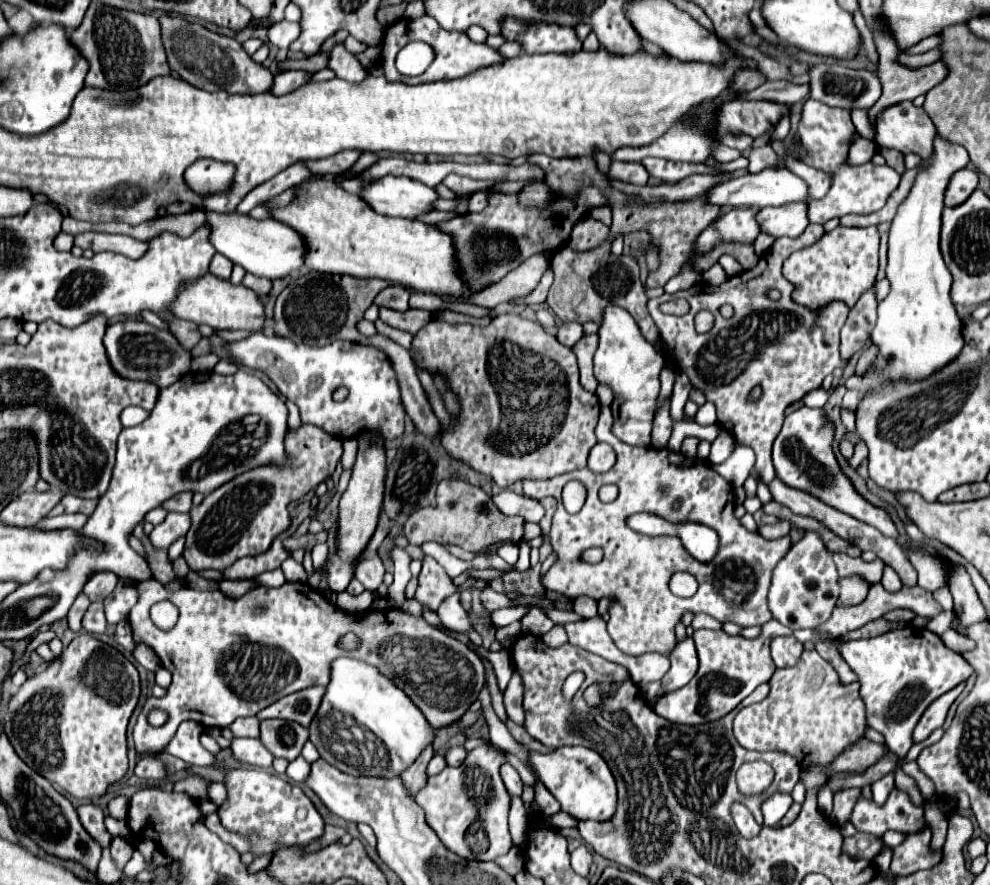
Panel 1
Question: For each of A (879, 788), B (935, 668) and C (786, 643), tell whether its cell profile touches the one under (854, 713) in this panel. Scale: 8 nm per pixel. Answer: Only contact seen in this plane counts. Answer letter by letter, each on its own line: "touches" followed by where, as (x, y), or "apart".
A: apart
B: touches (863, 702)
C: touches (792, 665)

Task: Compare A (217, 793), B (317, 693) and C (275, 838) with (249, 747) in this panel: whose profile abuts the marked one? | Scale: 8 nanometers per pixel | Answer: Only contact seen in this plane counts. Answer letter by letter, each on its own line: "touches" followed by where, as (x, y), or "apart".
A: apart
B: apart
C: touches (255, 766)

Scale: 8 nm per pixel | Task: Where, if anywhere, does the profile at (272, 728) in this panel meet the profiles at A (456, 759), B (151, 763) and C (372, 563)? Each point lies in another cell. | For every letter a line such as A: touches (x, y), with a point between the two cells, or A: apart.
A: apart
B: apart
C: apart

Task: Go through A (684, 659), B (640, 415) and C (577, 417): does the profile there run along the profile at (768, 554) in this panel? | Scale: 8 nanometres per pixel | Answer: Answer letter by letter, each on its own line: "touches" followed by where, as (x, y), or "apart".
A: touches (672, 649)
B: touches (620, 439)
C: touches (555, 476)

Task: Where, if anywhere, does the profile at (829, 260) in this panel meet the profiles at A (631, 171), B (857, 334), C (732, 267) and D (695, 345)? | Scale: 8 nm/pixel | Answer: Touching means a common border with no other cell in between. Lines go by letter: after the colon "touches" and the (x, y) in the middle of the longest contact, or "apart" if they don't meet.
A: apart
B: touches (861, 294)
C: apart
D: touches (794, 285)

